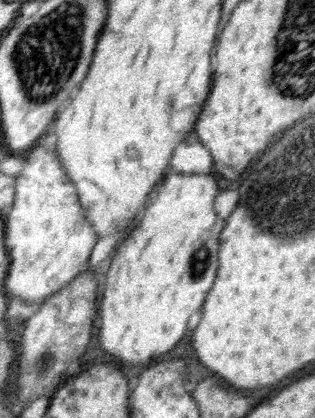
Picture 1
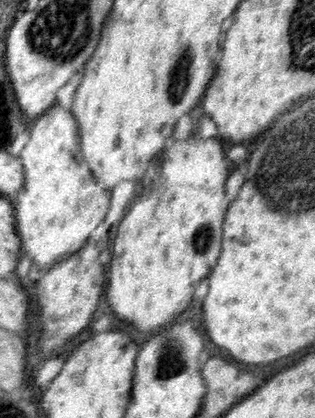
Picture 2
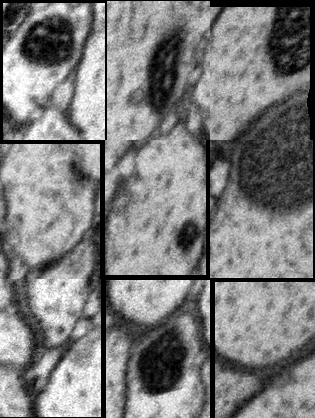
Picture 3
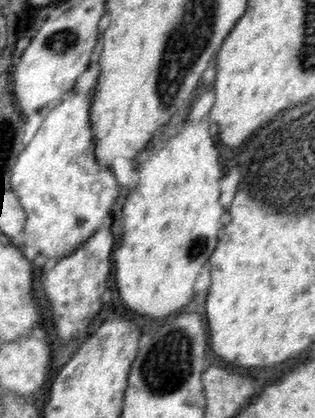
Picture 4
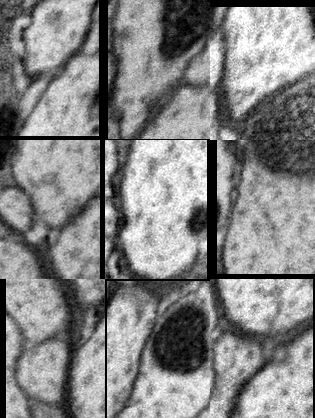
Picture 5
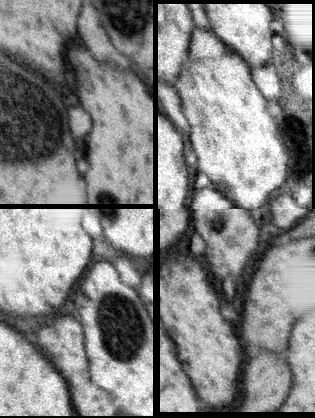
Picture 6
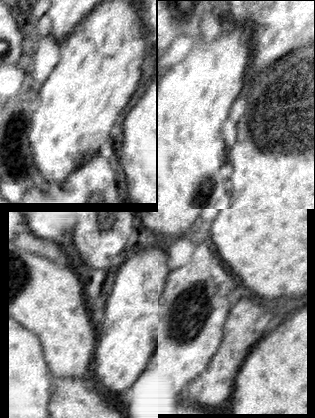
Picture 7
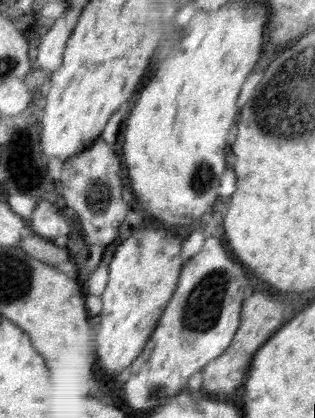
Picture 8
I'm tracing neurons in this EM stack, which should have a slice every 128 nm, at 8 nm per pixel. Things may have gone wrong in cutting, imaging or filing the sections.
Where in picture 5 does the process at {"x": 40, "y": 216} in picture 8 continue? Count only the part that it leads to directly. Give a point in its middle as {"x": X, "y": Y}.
{"x": 15, "y": 206}

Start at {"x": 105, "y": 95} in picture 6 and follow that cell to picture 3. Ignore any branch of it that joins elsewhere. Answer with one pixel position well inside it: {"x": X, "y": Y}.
{"x": 154, "y": 236}

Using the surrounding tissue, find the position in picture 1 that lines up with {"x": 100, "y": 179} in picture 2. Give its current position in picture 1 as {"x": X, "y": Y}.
{"x": 95, "y": 195}

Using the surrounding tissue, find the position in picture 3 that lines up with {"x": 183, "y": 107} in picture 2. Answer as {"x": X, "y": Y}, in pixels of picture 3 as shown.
{"x": 167, "y": 121}

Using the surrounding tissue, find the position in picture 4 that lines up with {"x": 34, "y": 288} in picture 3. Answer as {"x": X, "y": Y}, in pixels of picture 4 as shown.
{"x": 42, "y": 301}

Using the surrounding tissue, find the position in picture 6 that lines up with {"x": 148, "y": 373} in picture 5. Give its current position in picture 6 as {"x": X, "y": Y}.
{"x": 170, "y": 365}

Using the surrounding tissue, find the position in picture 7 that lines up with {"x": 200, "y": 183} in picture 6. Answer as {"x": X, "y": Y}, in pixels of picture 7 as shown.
{"x": 109, "y": 173}

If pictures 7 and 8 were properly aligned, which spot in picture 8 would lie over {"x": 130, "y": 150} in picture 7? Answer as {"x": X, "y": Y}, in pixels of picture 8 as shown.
{"x": 132, "y": 157}

